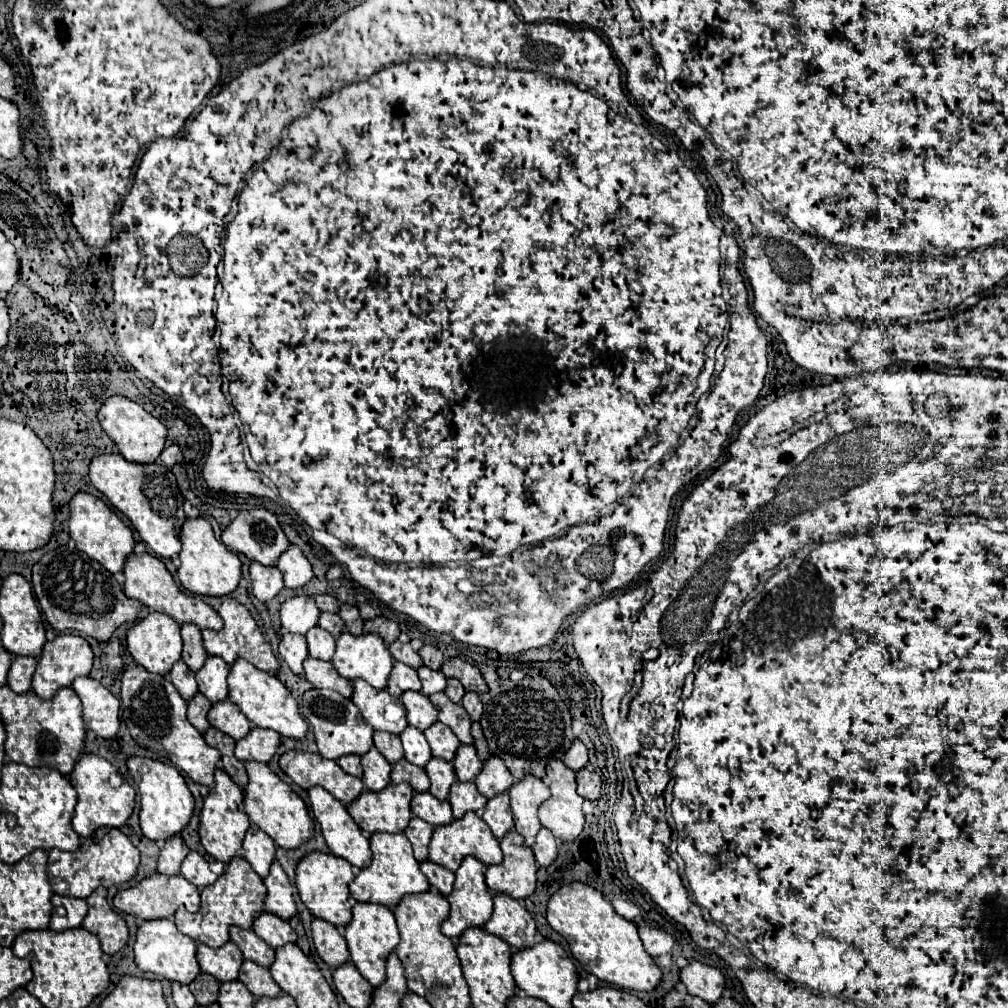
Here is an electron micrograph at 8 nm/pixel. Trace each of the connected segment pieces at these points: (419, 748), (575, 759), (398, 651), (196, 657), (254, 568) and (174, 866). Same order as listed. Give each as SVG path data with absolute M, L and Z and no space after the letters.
M407 726L399 736L401 736L401 742L403 742L405 758L411 764L423 768L427 764L427 760L431 758L431 750L429 750L429 744L427 744L423 732L417 730L415 726Z
M575 738L575 740L571 742L571 748L565 752L563 762L565 762L569 768L573 768L573 770L583 768L583 766L587 764L587 746L585 746L579 738Z
M393 642L393 644L389 644L389 652L391 652L391 656L393 656L395 660L399 660L399 662L411 666L411 668L419 668L419 666L423 666L421 656L411 648L411 644Z
M183 624L181 636L183 636L181 658L193 672L197 672L203 666L203 660L207 658L207 652L205 652L203 640L201 640L201 628L195 624Z
M251 560L249 574L251 574L253 596L261 602L269 602L283 588L283 576L275 566L263 566L263 564Z
M179 834L167 838L161 848L161 854L159 854L157 870L161 874L179 874L179 866L183 862L183 858L187 856L187 852L189 852L189 848Z

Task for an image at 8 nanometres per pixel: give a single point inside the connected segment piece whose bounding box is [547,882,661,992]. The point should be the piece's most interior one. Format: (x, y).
(607, 945)

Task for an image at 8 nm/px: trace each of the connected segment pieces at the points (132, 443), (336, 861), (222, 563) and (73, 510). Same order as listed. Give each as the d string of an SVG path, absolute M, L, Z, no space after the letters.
M125 396L107 398L99 408L99 422L101 422L103 430L113 438L119 452L127 460L143 464L143 462L159 458L163 444L165 444L165 438L167 438L167 428L155 416L151 416L143 406L139 406L137 402L125 398Z
M309 852L301 858L295 868L295 886L301 902L309 908L313 916L319 916L335 926L345 926L351 920L351 904L349 904L349 882L353 880L353 866L339 856L325 852Z
M187 518L181 526L179 540L183 544L179 552L181 566L177 576L185 590L193 594L207 594L207 596L225 596L231 594L241 578L241 562L233 550L229 550L223 542L213 536L213 528L205 518Z
M77 492L69 500L69 536L81 552L95 558L109 572L121 572L127 554L131 554L135 546L131 528L123 524L123 520L101 498L87 492Z

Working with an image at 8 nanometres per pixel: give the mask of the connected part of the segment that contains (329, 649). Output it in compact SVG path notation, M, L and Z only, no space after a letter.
M313 626L307 632L307 646L309 646L309 656L319 660L331 660L335 652L335 638L321 626Z

